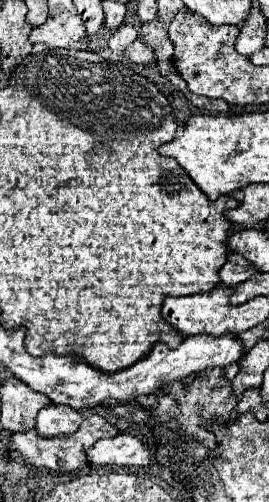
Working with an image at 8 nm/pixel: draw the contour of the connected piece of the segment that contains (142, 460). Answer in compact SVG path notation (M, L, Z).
M120 433L118 437L98 441L90 451L88 459L94 465L120 465L120 467L150 467L152 449L140 439Z

